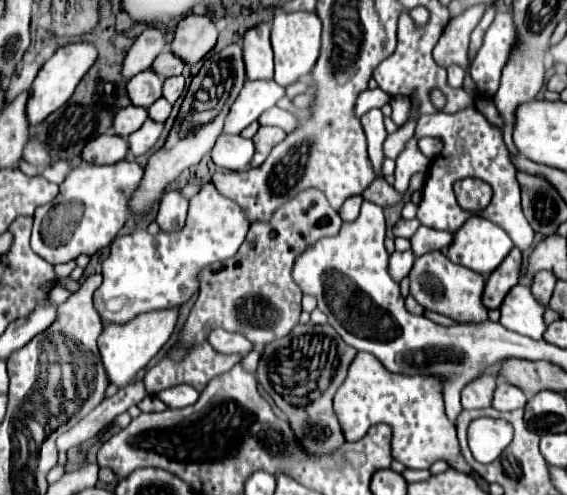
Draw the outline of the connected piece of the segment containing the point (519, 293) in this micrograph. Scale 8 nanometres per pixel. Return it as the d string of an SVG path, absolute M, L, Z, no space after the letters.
M515 285L505 301L499 307L501 319L499 323L505 329L511 329L519 335L527 335L531 339L543 339L545 323L543 323L543 307L531 295L531 289L525 285Z

